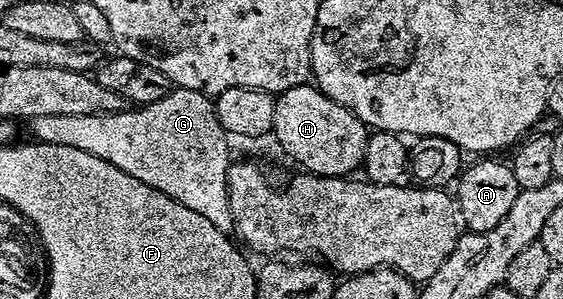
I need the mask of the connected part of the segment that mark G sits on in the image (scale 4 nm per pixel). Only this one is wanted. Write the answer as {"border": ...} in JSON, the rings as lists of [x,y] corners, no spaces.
{"border":[[[174,88],[163,100],[146,106],[114,114],[39,116],[32,119],[31,126],[36,141],[91,152],[91,156],[115,164],[119,172],[127,172],[127,176],[143,180],[143,184],[163,192],[163,196],[171,196],[183,208],[199,212],[215,228],[226,232],[234,229],[229,203],[230,139],[219,124],[210,95]]]}

